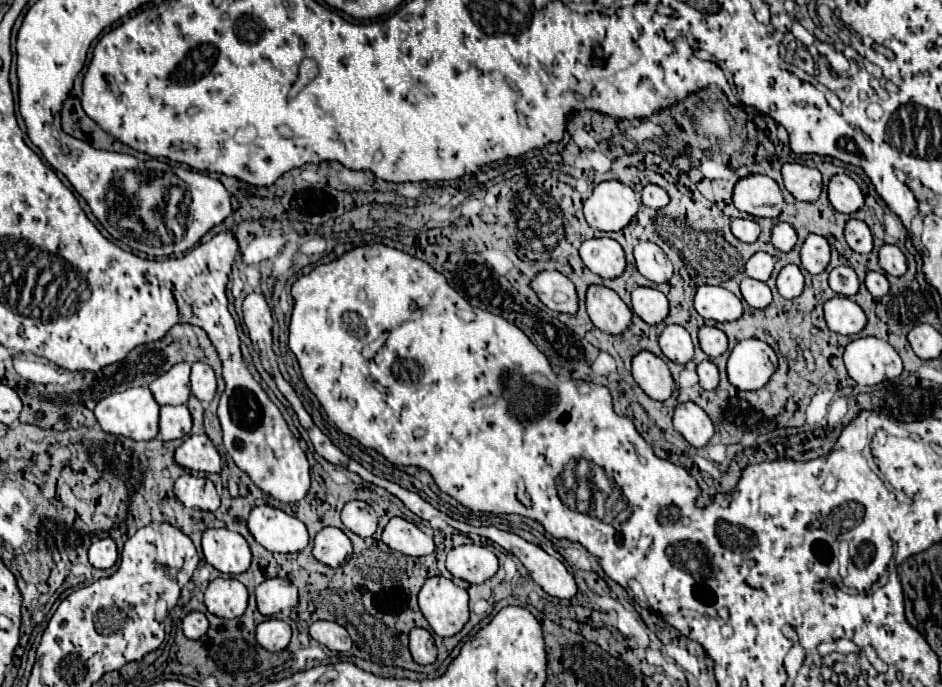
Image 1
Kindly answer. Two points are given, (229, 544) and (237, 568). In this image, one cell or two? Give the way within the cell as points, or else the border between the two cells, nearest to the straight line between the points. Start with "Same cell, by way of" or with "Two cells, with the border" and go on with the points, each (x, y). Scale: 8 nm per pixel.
Same cell, by way of (235, 566)

